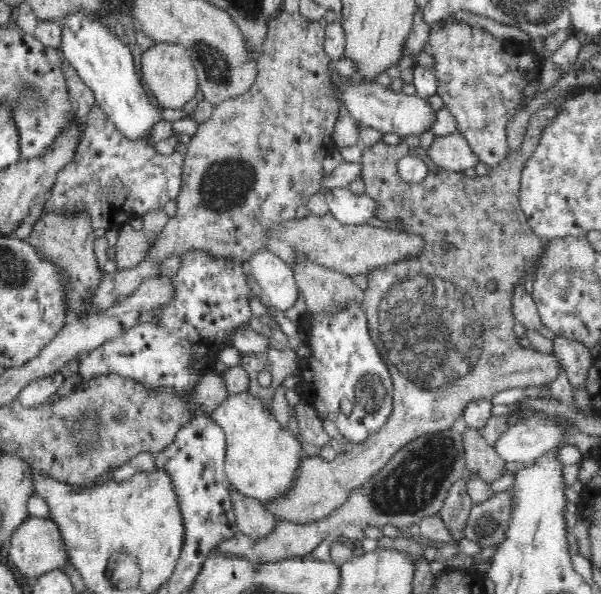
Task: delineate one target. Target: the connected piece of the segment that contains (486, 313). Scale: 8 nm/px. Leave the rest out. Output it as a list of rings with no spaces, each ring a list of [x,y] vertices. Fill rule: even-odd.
[[[564,93],[557,101],[552,104],[544,105],[535,114],[529,118],[527,130],[521,145],[515,150],[510,150],[507,155],[494,167],[491,168],[487,175],[468,177],[463,171],[451,171],[446,168],[434,168],[431,158],[427,155],[427,151],[422,147],[408,146],[402,142],[397,145],[390,145],[384,142],[380,142],[376,145],[362,146],[362,162],[361,162],[361,177],[365,182],[365,193],[371,196],[378,204],[376,218],[387,222],[388,228],[402,229],[404,233],[417,233],[426,241],[426,250],[422,256],[418,256],[416,260],[404,260],[404,262],[398,264],[390,264],[388,266],[382,266],[376,268],[376,270],[370,272],[367,282],[367,290],[364,294],[364,301],[362,304],[362,311],[366,314],[367,323],[369,324],[369,331],[373,337],[374,344],[381,353],[381,357],[385,361],[387,368],[391,374],[393,383],[393,409],[392,414],[388,417],[388,420],[383,424],[382,428],[370,435],[360,442],[360,444],[354,444],[349,449],[342,453],[338,458],[334,460],[324,460],[323,458],[304,458],[302,460],[302,468],[298,469],[297,477],[298,484],[294,484],[294,488],[289,488],[289,491],[285,492],[285,495],[280,496],[278,499],[271,500],[269,503],[264,503],[266,509],[274,515],[275,519],[282,518],[281,520],[292,520],[298,522],[320,520],[324,517],[328,517],[335,509],[340,508],[349,494],[359,486],[367,483],[372,476],[376,475],[381,468],[386,466],[386,463],[403,447],[406,446],[411,440],[417,439],[422,435],[429,435],[438,431],[449,429],[453,422],[456,422],[458,418],[462,418],[462,410],[465,406],[472,401],[480,399],[490,399],[496,392],[502,392],[515,388],[522,387],[538,387],[540,385],[550,384],[556,380],[559,375],[559,370],[562,368],[558,359],[553,353],[538,352],[534,348],[522,347],[518,343],[519,338],[514,333],[514,322],[512,311],[512,298],[514,293],[514,286],[516,284],[524,284],[525,276],[523,275],[523,265],[538,263],[539,257],[542,256],[543,245],[545,242],[537,236],[536,233],[531,231],[531,227],[528,224],[526,215],[519,205],[519,186],[521,183],[521,172],[526,160],[530,158],[530,155],[534,153],[535,146],[539,144],[539,140],[545,126],[550,124],[551,118],[556,116],[556,113],[560,110],[561,104],[567,99],[567,93]],[[404,156],[418,156],[421,158],[427,166],[428,172],[417,183],[406,183],[405,180],[400,178],[397,171],[397,164],[400,158]],[[490,280],[496,281],[497,288],[494,293],[487,290],[486,284]]]

